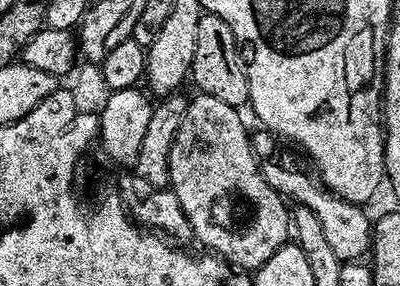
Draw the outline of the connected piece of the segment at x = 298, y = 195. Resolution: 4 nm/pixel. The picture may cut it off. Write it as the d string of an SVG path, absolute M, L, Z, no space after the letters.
M266 163L263 171L267 182L275 191L280 192L282 197L305 204L316 214L323 226L323 234L327 234L327 242L331 242L331 250L335 250L341 261L362 259L370 251L371 220L370 217L365 217L366 209L362 205L339 199L332 192L323 190L320 183L312 184L308 174L300 172L297 168L288 168L285 164Z

